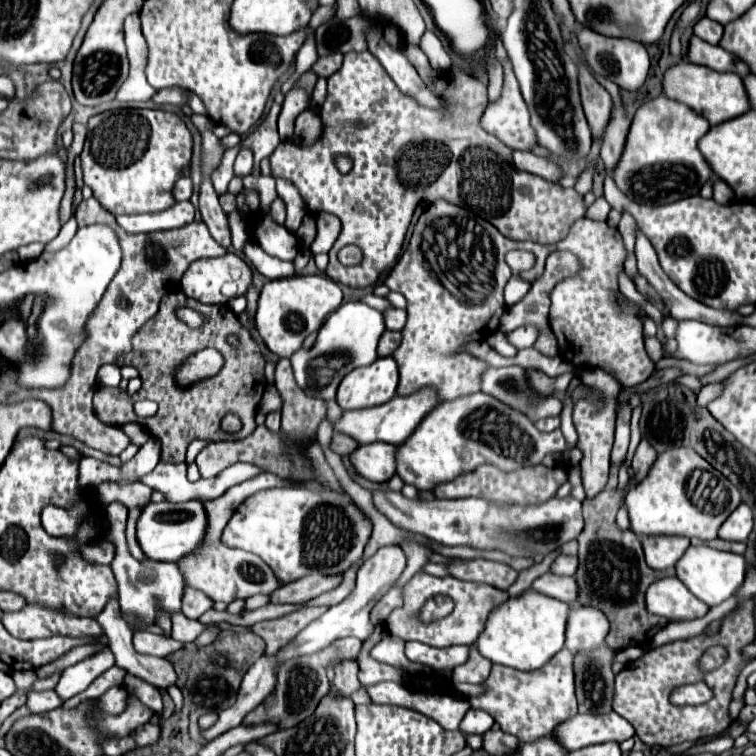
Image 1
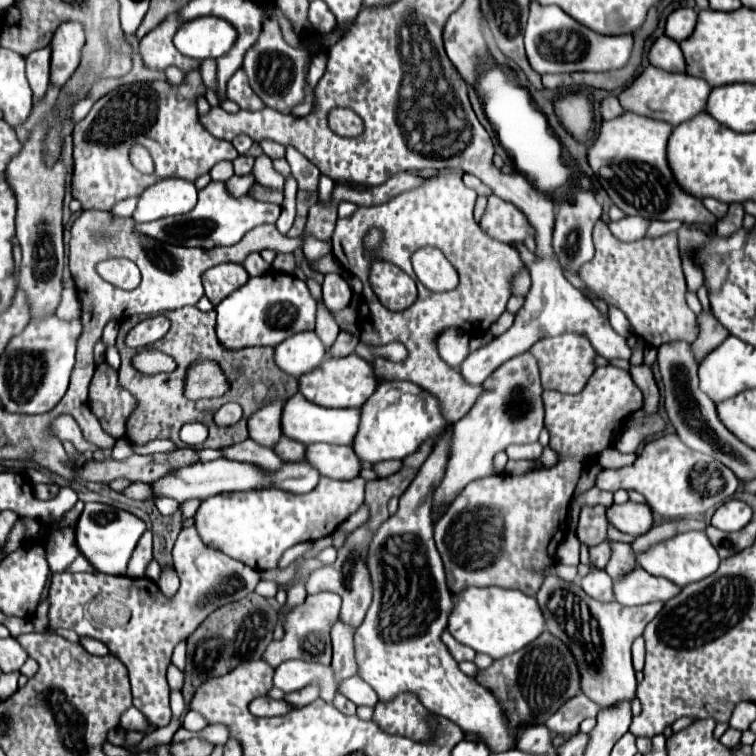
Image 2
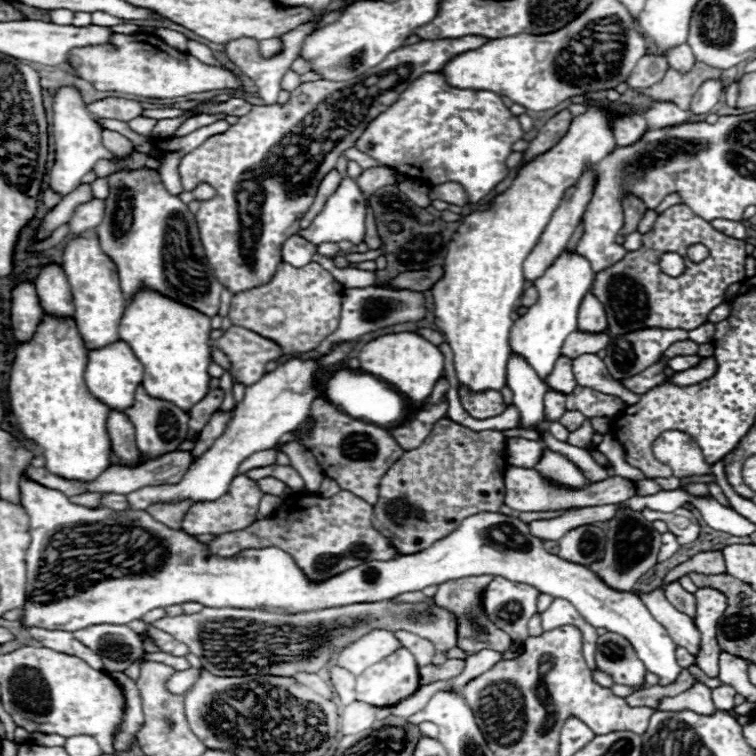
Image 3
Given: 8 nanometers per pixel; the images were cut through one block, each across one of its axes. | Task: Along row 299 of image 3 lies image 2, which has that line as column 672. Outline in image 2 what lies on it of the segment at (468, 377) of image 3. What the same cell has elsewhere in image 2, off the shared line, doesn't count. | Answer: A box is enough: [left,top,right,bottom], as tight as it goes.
[596,434,738,520]

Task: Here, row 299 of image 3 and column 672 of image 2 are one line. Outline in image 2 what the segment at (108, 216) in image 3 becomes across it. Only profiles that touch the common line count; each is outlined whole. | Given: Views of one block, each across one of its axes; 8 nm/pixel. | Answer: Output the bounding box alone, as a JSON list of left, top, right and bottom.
[588,112,716,226]

